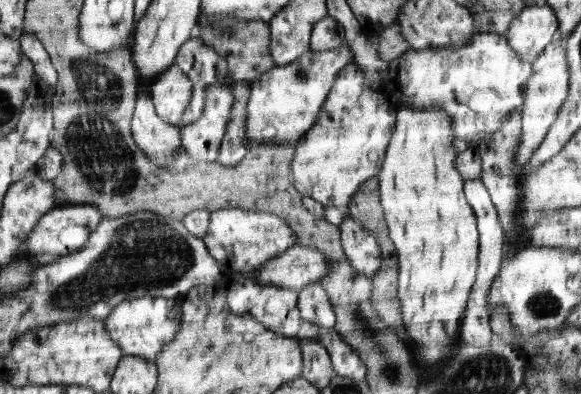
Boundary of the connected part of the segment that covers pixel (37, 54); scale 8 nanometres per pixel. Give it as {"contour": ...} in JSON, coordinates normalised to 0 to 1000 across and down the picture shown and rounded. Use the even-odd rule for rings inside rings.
{"contour":[[[36,84],[31,96],[34,124],[43,145],[52,152],[59,190],[79,216],[95,218],[98,206],[98,183],[93,178],[83,135],[76,127],[72,112],[62,94],[50,84]]]}

